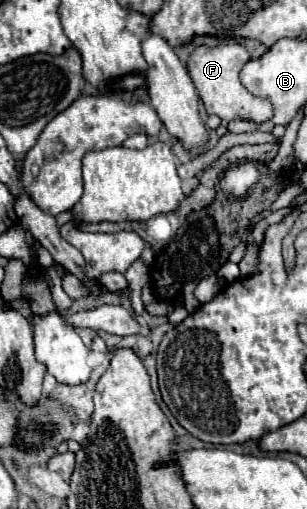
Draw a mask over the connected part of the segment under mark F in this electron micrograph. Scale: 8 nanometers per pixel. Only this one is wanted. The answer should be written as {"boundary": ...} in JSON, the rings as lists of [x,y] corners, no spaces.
{"boundary":[[[228,42],[220,46],[198,46],[190,54],[186,66],[190,72],[190,78],[204,102],[204,108],[208,114],[216,114],[222,120],[234,120],[234,118],[250,118],[250,120],[268,120],[272,116],[272,108],[268,100],[252,96],[240,82],[238,74],[242,66],[252,58],[252,52],[240,44],[240,42]]]}

